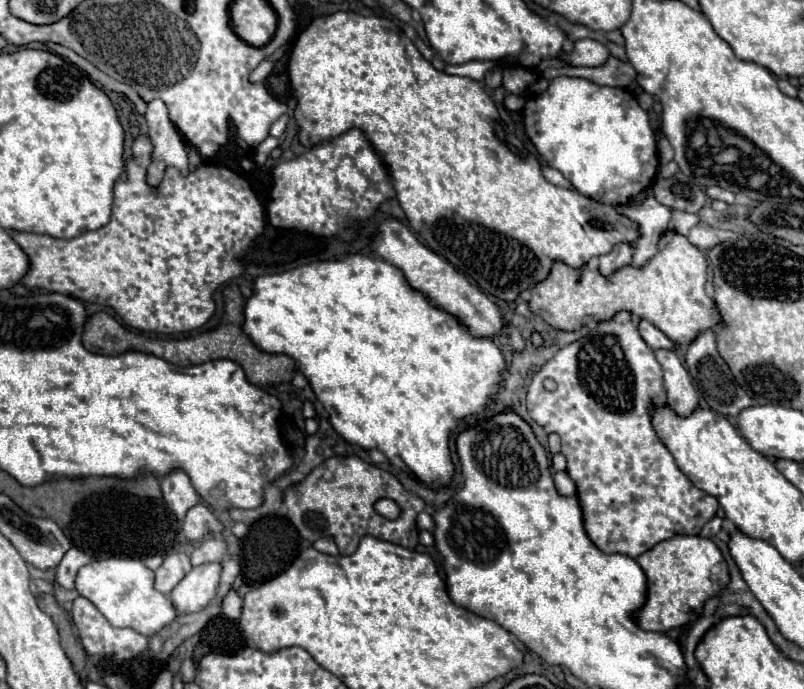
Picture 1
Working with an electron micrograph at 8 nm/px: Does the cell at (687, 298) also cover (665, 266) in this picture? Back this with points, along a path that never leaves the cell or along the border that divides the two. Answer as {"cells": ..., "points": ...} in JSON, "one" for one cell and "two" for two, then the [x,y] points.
{"cells":"one","points":[[675,286]]}

